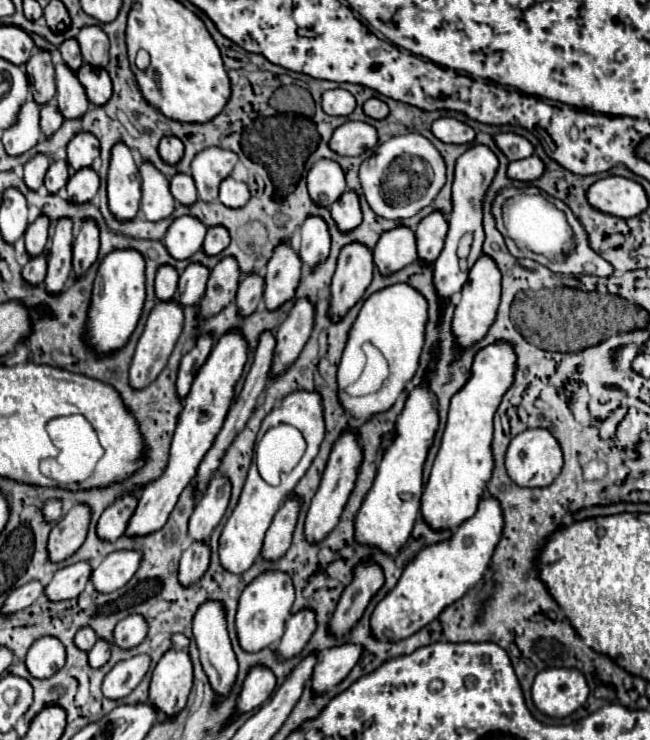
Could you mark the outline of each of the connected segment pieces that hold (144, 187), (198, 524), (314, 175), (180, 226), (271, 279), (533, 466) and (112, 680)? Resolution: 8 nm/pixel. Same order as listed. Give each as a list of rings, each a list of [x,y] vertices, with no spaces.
[[[149,160],[139,162],[141,176],[141,216],[157,222],[171,216],[175,208],[175,198],[169,192],[169,180],[161,174]]]
[[[217,474],[217,478],[209,482],[209,490],[205,490],[201,500],[197,500],[195,510],[189,518],[189,538],[191,540],[197,540],[197,542],[209,540],[213,528],[219,524],[219,520],[223,518],[227,510],[229,494],[231,494],[229,480],[223,474]]]
[[[319,160],[307,172],[307,188],[315,202],[331,206],[345,190],[345,174],[335,160]]]
[[[179,216],[167,228],[163,242],[173,258],[187,260],[203,246],[205,232],[207,226],[195,216]]]
[[[289,240],[275,246],[273,256],[265,268],[265,304],[269,310],[279,308],[291,300],[295,286],[301,278],[301,258],[293,250]]]
[[[525,430],[517,434],[505,454],[505,466],[509,477],[521,487],[547,487],[563,468],[563,454],[559,442],[549,434],[549,430]]]
[[[139,654],[115,664],[103,680],[103,696],[109,700],[121,700],[129,696],[147,674],[149,664],[151,658],[147,654]]]

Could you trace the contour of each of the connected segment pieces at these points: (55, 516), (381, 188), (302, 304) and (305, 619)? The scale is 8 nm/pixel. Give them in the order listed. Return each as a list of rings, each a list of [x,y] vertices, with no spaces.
[[[49,500],[43,506],[43,514],[47,522],[57,522],[61,518],[61,500]]]
[[[421,134],[393,136],[375,148],[375,154],[361,164],[359,170],[363,194],[375,214],[397,220],[417,214],[423,206],[431,204],[445,184],[445,160],[437,148]]]
[[[297,298],[283,324],[277,328],[277,358],[273,358],[271,376],[281,374],[285,366],[295,362],[295,358],[311,336],[313,320],[315,306],[307,298]]]
[[[301,610],[297,614],[293,614],[287,620],[285,626],[285,634],[281,636],[277,648],[275,648],[275,656],[281,660],[291,660],[293,656],[301,654],[301,650],[305,648],[305,644],[309,642],[311,634],[315,630],[315,614],[309,610]]]

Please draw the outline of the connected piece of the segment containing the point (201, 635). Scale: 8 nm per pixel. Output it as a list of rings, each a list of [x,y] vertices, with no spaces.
[[[205,602],[195,618],[193,618],[193,636],[199,646],[199,656],[201,656],[201,666],[209,678],[209,684],[215,694],[227,696],[237,680],[237,658],[233,654],[227,626],[225,626],[225,610],[221,610],[221,602]]]

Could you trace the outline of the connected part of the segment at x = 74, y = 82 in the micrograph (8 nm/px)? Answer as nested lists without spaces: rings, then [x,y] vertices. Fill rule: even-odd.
[[[57,64],[57,104],[65,118],[79,118],[87,112],[89,100],[77,74],[65,64]]]

